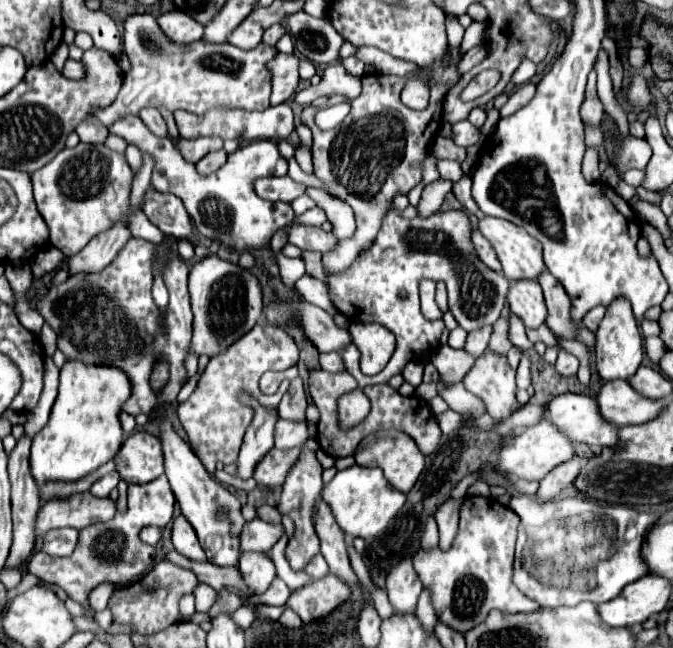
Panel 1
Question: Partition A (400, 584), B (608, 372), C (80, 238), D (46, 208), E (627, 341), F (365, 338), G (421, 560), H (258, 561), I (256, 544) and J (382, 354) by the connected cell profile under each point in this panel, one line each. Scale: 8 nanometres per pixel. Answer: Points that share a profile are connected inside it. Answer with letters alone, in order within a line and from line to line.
A
B E
C D
F J
G
H
I

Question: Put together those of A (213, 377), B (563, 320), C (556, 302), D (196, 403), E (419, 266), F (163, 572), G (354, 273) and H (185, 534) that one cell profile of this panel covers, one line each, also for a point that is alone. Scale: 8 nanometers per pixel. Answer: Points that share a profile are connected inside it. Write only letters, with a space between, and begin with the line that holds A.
A D
B C
E G
F
H

